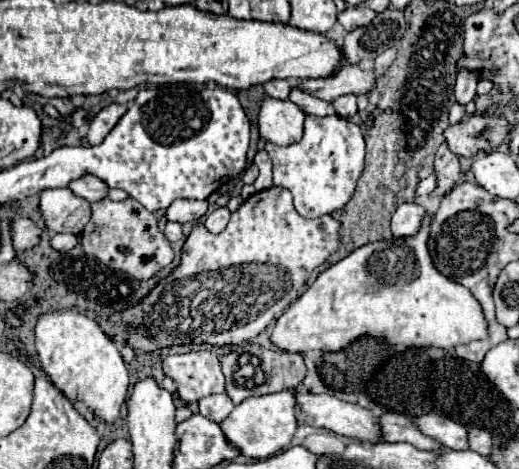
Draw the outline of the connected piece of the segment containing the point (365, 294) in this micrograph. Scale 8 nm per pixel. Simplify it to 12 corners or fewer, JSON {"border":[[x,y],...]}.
{"border":[[367,243],[319,273],[271,343],[335,353],[359,337],[449,351],[487,339],[475,295],[437,271],[387,283]]}

